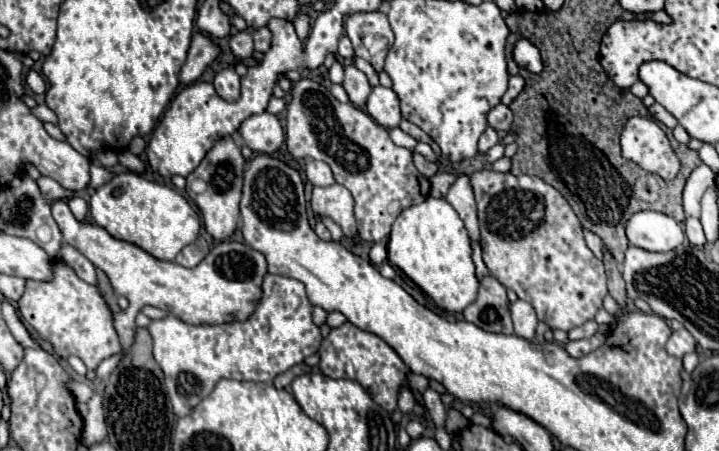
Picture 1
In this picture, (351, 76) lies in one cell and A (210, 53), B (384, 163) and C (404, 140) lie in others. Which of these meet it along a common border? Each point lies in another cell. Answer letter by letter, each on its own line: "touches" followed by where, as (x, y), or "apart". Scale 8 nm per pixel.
A: apart
B: touches (355, 106)
C: apart

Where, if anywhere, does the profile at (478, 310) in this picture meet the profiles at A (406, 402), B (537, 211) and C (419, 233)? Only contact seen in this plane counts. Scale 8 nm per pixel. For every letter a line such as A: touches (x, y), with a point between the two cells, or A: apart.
A: apart
B: touches (498, 281)
C: touches (475, 298)

